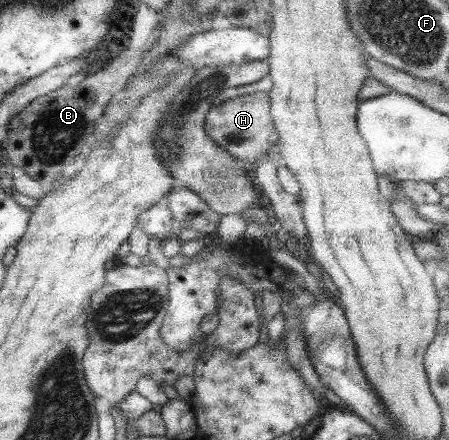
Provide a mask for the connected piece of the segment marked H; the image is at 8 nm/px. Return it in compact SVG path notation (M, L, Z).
M264 91L228 99L211 108L204 117L206 134L218 147L224 149L241 164L251 166L269 153L269 147L277 139L269 117L268 95Z

